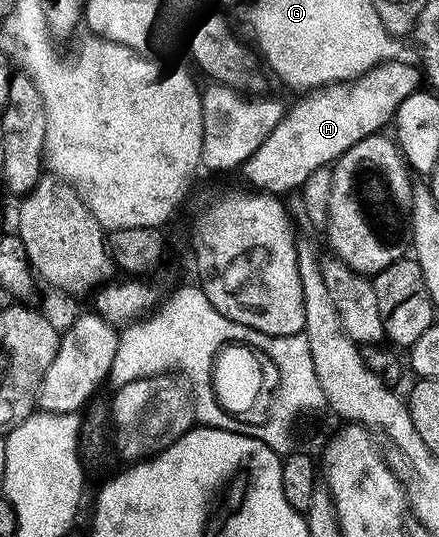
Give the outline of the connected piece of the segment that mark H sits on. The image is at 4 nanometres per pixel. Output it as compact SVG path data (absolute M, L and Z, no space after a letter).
M396 58L378 64L355 80L314 89L304 95L307 96L304 100L284 111L281 122L277 122L265 142L261 142L255 153L241 165L241 173L252 189L272 194L295 192L303 187L311 172L334 165L354 144L386 129L383 127L394 121L401 102L420 88L420 69L415 64L406 64L403 58Z

